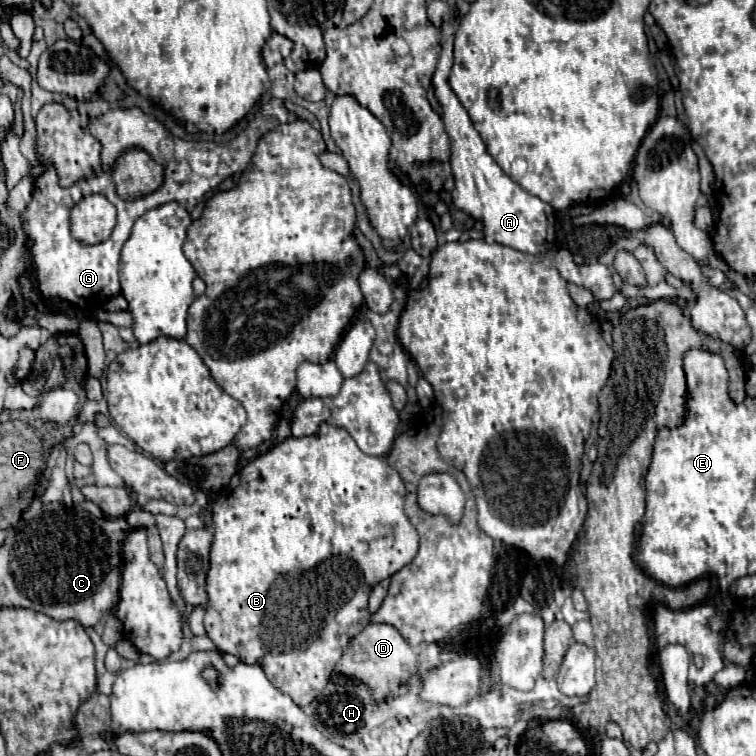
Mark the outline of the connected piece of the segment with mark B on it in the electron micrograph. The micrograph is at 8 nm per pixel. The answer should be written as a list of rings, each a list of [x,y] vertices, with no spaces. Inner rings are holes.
[[[322,423],[320,427],[324,427],[324,429],[320,429],[318,435],[314,435],[314,437],[302,437],[302,439],[288,437],[280,445],[276,445],[268,452],[258,455],[249,461],[244,469],[232,477],[228,486],[229,491],[219,493],[218,498],[212,505],[214,541],[212,541],[212,551],[210,551],[210,569],[208,569],[208,577],[206,577],[208,637],[214,641],[218,651],[236,655],[242,663],[260,665],[264,669],[268,681],[278,691],[290,695],[292,701],[300,707],[312,703],[314,697],[318,697],[318,693],[322,693],[322,689],[330,681],[334,665],[336,665],[338,657],[342,657],[342,651],[346,649],[348,641],[368,625],[368,621],[370,621],[368,595],[372,591],[370,585],[376,585],[382,579],[394,575],[396,571],[406,567],[418,553],[418,533],[404,515],[404,493],[406,493],[406,489],[404,489],[404,483],[402,483],[398,471],[388,465],[386,457],[374,457],[374,455],[362,453],[358,449],[358,445],[354,443],[354,439],[346,433],[346,429],[334,427],[334,425],[328,425],[328,423]],[[358,509],[380,509],[380,535],[376,539],[370,539],[370,541],[362,539],[364,537],[364,535],[360,535],[362,523],[358,523],[358,525],[354,523],[354,519],[358,517]]]

